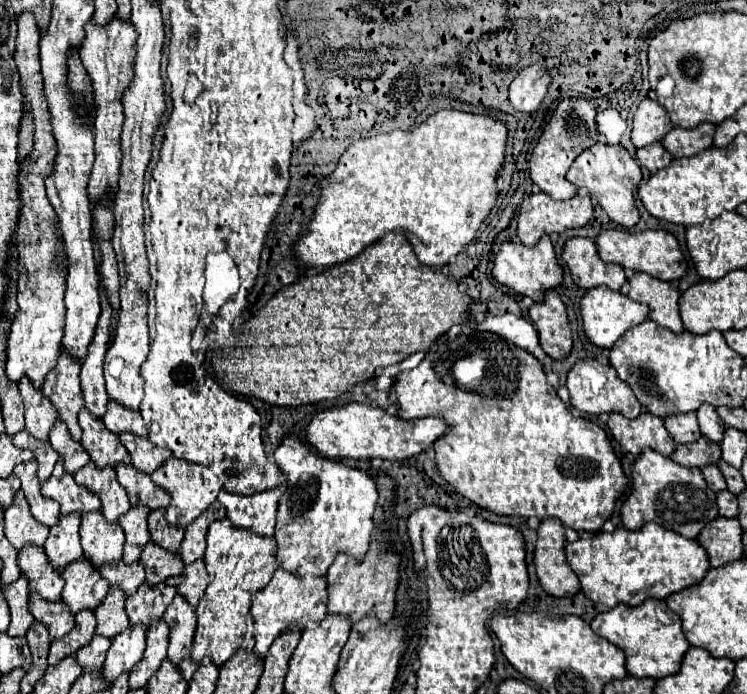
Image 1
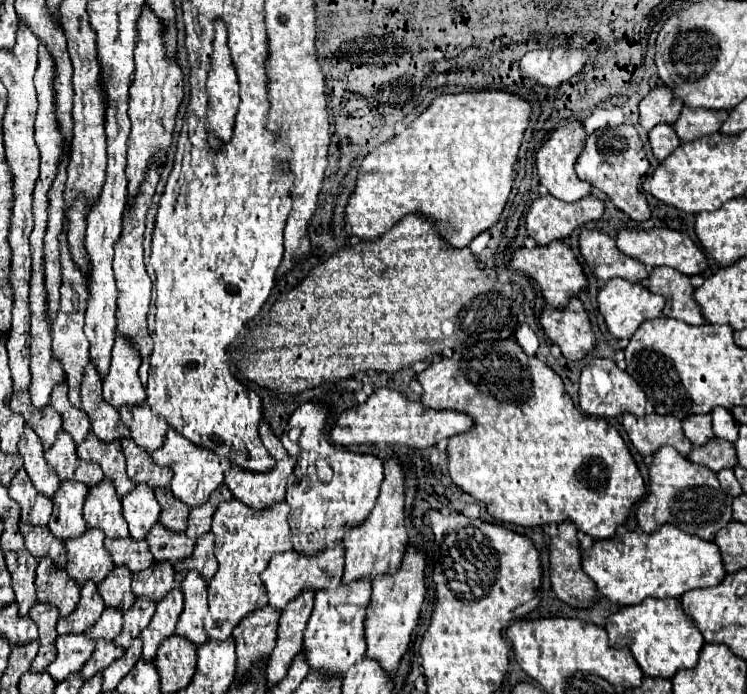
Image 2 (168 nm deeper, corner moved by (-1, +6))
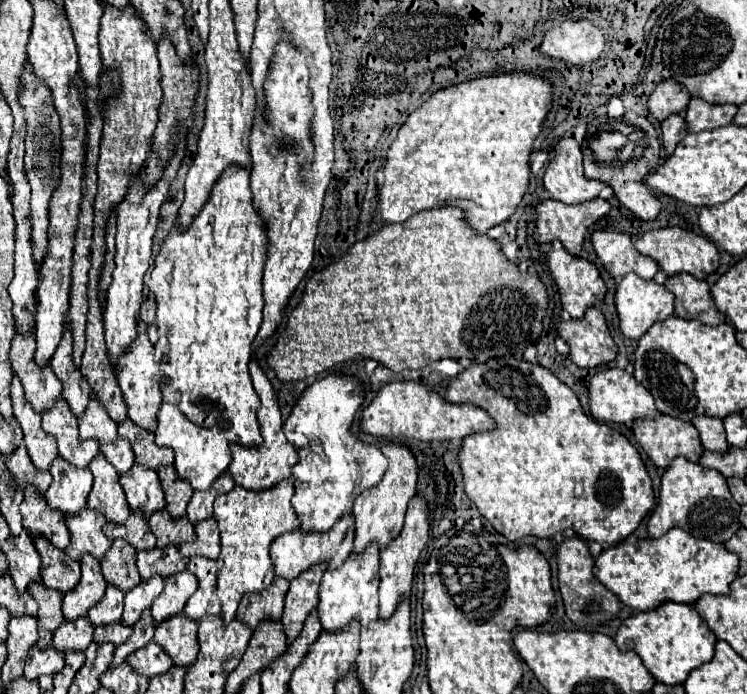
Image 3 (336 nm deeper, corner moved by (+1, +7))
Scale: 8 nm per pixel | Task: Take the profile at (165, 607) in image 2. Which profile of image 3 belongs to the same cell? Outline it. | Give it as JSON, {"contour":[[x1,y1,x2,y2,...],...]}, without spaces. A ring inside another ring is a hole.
{"contour":[[187,570,169,576,165,580,165,590,153,600,153,606,151,606,155,622,159,624,159,622,167,620,169,616,175,616,175,614,183,612,189,596,197,588,199,588,197,578]]}

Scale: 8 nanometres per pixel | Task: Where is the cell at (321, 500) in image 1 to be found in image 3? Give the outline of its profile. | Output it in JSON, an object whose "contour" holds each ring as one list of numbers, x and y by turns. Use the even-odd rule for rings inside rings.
{"contour":[[329,374,313,382,299,396,283,424,285,436,299,452,299,462,293,468,295,496,291,502,301,518,303,530,325,532,331,528,353,506,353,500,363,490,375,486,387,470,387,458,381,450,361,442,351,432,353,418,363,400,365,390,361,380,345,374]]}

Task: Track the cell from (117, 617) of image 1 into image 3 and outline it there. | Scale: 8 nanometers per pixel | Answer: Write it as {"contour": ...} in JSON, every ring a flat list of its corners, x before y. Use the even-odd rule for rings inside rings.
{"contour":[[113,540,113,546,101,558,101,570,109,584,115,584,123,592,141,582,137,570,137,550,127,540]]}

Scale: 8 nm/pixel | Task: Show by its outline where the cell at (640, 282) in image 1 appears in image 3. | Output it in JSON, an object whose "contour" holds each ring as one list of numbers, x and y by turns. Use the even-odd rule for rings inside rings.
{"contour":[[691,274,671,276,665,284,675,294,675,314,685,320,701,320,703,324,721,324,727,320,723,312,717,310,711,288,705,280]]}

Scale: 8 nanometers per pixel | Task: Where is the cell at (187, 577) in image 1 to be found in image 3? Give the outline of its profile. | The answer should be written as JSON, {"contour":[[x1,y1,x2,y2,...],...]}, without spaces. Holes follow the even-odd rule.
{"contour":[[207,518,207,520,201,520,195,524,195,542,187,542,187,544,181,544,179,550,185,554,185,556,195,556,195,554,203,554,207,558,217,558,219,556,219,550,221,550,221,542,219,542,219,528,217,528,217,522,215,518]]}

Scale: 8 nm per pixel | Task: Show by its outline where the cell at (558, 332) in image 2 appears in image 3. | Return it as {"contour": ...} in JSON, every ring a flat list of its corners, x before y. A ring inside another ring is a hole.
{"contour":[[591,308,583,320,561,320,559,336,571,346,571,360,581,368,597,368,617,358,605,316]]}

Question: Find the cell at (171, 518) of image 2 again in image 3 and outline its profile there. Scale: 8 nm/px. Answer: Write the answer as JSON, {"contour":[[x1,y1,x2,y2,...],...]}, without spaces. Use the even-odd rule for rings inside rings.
{"contour":[[173,464,167,466,159,466,157,468,163,492,165,492,165,500,167,500,167,512,175,518,181,518,185,514,187,502,193,494,191,484,187,484,187,480,179,480,177,470]]}

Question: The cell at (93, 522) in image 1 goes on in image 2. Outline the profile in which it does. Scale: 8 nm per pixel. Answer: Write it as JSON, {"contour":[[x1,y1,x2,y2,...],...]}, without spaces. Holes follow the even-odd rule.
{"contour":[[105,479,101,481,101,485,89,489,83,507,83,517,87,529,101,529,105,537,129,537,127,523,121,515,121,499,113,493,113,485,109,485,109,481]]}

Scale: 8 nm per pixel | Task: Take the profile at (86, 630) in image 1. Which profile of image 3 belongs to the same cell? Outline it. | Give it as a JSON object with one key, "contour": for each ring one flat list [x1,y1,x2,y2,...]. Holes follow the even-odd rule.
{"contour":[[81,556,81,580,79,584,65,594,63,614,65,618,81,618,87,614,87,608,95,606,107,588,107,582,101,574,101,562,95,556]]}

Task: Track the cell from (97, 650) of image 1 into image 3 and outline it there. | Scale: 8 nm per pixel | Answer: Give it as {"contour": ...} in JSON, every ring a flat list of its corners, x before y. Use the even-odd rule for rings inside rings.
{"contour":[[113,584,107,586,105,596,93,606,89,608,87,616,95,626,103,626,103,624,111,624,115,620,121,620,123,614,123,592,119,588,115,588]]}

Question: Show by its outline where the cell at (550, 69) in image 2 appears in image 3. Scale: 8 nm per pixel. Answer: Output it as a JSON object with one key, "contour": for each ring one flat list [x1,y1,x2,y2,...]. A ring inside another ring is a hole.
{"contour":[[567,18,555,24,541,44,541,52,565,60,567,64,585,66,601,56,605,36,591,20]]}

